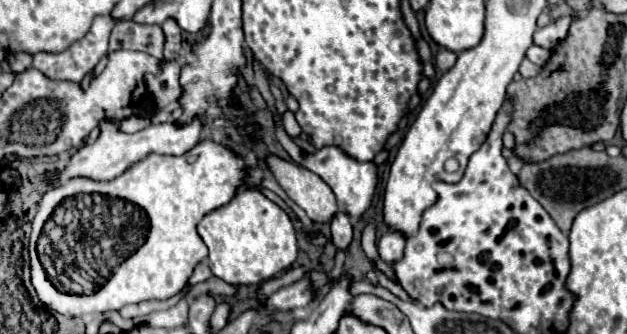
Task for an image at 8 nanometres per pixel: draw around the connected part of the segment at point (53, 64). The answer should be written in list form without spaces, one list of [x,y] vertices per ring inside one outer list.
[[[96,16],[90,32],[82,40],[74,42],[60,54],[36,54],[32,68],[40,70],[52,80],[82,82],[82,78],[92,72],[94,66],[106,56],[108,36],[114,24],[116,22],[112,20],[112,16]]]

